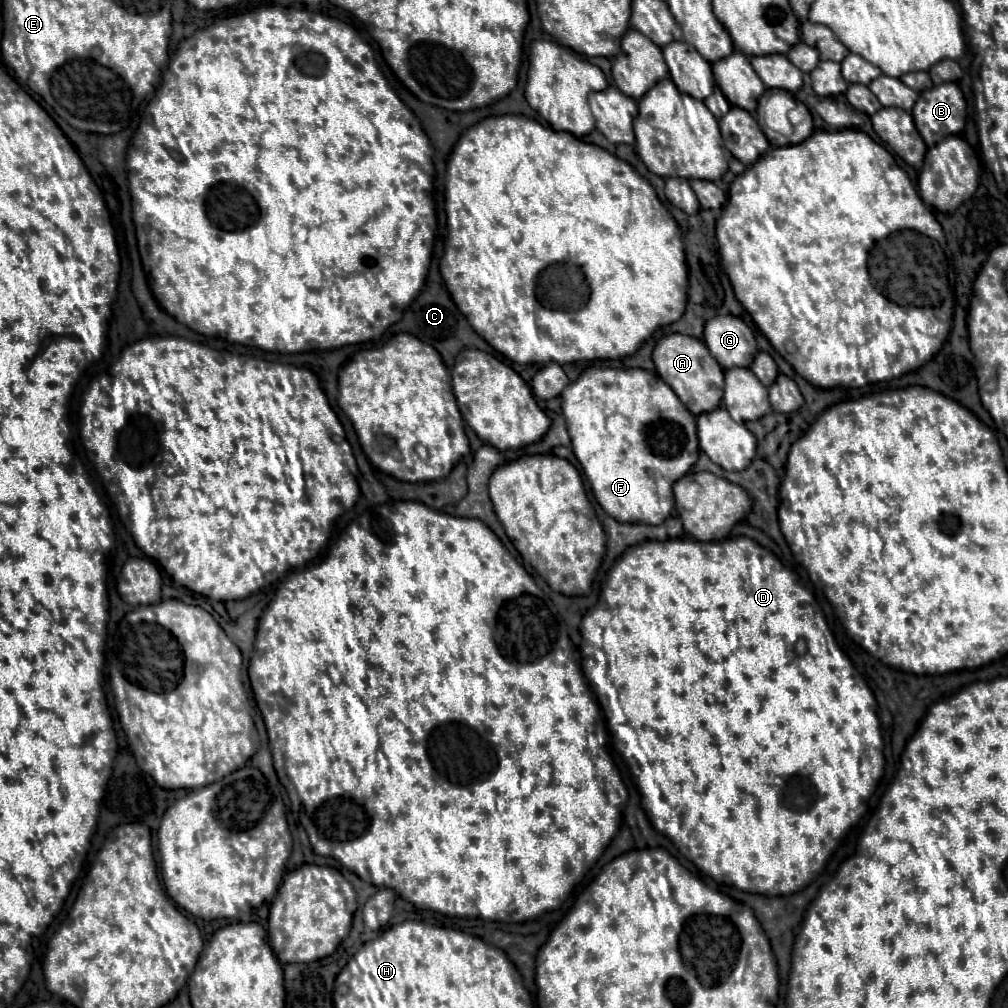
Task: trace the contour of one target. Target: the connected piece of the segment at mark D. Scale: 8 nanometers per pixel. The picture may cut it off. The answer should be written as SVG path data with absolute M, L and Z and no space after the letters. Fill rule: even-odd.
M747 536L727 538L721 542L669 538L663 542L645 540L641 544L629 546L609 570L597 606L591 608L581 622L582 671L607 718L607 732L611 736L610 740L613 740L615 750L619 750L619 754L625 758L635 776L641 794L641 804L651 824L661 834L669 836L679 848L679 852L687 860L691 860L703 874L711 876L719 884L729 884L743 892L783 896L803 890L821 872L823 862L829 858L843 834L865 814L865 802L873 794L875 784L883 774L883 740L879 732L875 696L865 684L863 676L855 670L851 660L841 654L841 648L837 646L831 630L823 626L819 630L819 624L815 622L817 614L819 608L815 604L815 598L807 588L799 584L797 574L787 570L769 550L765 550L755 540ZM799 638L803 638L807 644L807 652L803 656L795 652L795 644Z

